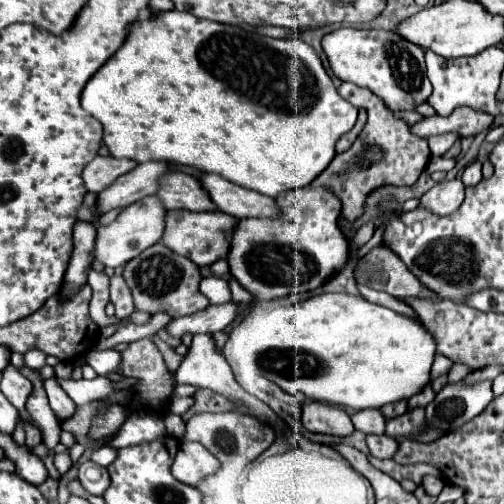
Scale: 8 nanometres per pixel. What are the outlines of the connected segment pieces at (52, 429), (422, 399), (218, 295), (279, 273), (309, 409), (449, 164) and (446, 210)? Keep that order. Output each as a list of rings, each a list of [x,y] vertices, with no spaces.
[[[22,367],[20,371],[34,385],[32,395],[28,397],[28,413],[30,413],[30,419],[40,429],[42,443],[48,449],[54,449],[58,445],[58,441],[60,441],[62,429],[60,429],[60,423],[58,423],[54,411],[48,405],[48,397],[46,397],[46,391],[44,391],[44,381],[40,377],[40,371],[38,369],[28,369],[28,367]]]
[[[424,387],[424,391],[422,391],[420,395],[414,395],[412,399],[408,399],[408,407],[410,407],[410,409],[412,409],[412,407],[416,407],[416,405],[426,407],[432,399],[434,399],[434,391],[432,391],[430,387]]]
[[[204,277],[200,291],[210,299],[210,303],[228,303],[232,299],[228,283],[220,277]]]
[[[304,187],[276,197],[282,215],[276,219],[242,219],[234,229],[226,257],[232,277],[258,301],[314,291],[344,269],[350,259],[350,243],[336,219],[340,201],[322,187]]]
[[[318,401],[302,403],[302,425],[312,433],[330,433],[340,437],[354,431],[350,415],[344,413],[344,409]]]
[[[446,156],[442,157],[432,157],[427,165],[427,172],[432,174],[436,171],[450,171],[456,164],[456,160],[448,158]]]
[[[460,179],[442,181],[442,183],[434,185],[428,193],[422,195],[418,207],[424,207],[424,209],[432,211],[434,215],[450,215],[464,201],[464,191],[466,191],[466,187]]]

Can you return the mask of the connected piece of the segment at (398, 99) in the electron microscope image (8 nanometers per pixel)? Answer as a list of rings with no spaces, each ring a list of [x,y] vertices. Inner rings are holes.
[[[344,27],[326,35],[322,47],[328,61],[332,61],[332,71],[338,79],[370,89],[384,99],[392,111],[412,111],[426,103],[432,93],[424,65],[424,49],[404,41],[394,31],[358,31]]]

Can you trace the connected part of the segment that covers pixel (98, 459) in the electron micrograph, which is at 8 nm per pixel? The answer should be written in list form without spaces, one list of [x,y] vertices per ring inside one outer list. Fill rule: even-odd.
[[[108,445],[100,447],[98,451],[92,453],[92,461],[98,463],[98,465],[104,465],[104,467],[108,467],[116,457],[118,457],[118,449],[116,447],[108,447]]]

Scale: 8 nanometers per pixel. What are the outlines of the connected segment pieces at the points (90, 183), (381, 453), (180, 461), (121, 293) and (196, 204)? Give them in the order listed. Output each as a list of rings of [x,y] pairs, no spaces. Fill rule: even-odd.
[[[96,157],[90,161],[84,169],[84,183],[88,191],[98,193],[104,187],[110,187],[112,181],[116,181],[120,175],[132,171],[136,163],[130,163],[130,159],[116,159],[116,157]]]
[[[368,435],[368,437],[366,437],[366,443],[368,443],[370,453],[372,453],[374,457],[378,457],[378,459],[392,459],[392,455],[394,455],[396,449],[398,449],[396,439],[392,439],[392,437]]]
[[[182,443],[172,463],[172,475],[190,487],[198,487],[200,479],[214,475],[218,469],[220,461],[200,443]]]
[[[114,275],[110,279],[110,301],[116,307],[116,317],[118,319],[126,319],[126,317],[130,317],[136,311],[134,301],[132,301],[132,293],[130,293],[130,289],[124,283],[122,277]]]
[[[172,171],[162,177],[158,197],[166,209],[188,209],[188,211],[216,211],[208,191],[202,189],[200,179]]]

